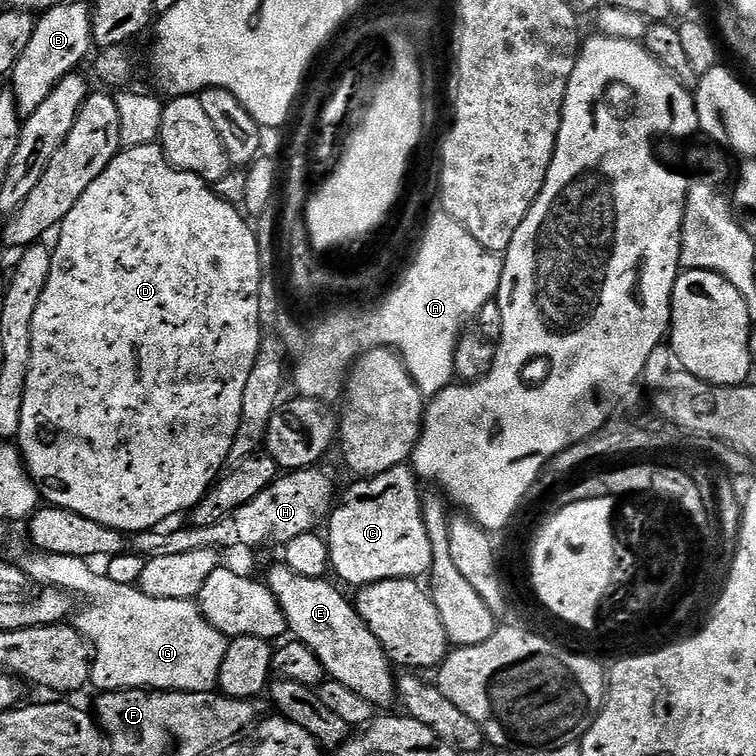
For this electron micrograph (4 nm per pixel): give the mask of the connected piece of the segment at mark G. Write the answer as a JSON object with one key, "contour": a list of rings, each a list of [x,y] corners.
{"contour":[[[33,551],[33,556],[28,556],[22,560],[24,573],[37,585],[47,586],[49,588],[64,588],[67,592],[75,594],[77,597],[85,596],[92,605],[75,613],[74,626],[88,641],[92,653],[92,678],[91,687],[100,692],[113,692],[119,688],[150,688],[153,690],[167,690],[170,692],[210,692],[217,687],[220,679],[220,671],[222,670],[222,658],[226,658],[226,650],[228,649],[229,637],[223,636],[218,630],[214,630],[214,626],[210,626],[210,622],[206,622],[206,618],[200,613],[200,605],[196,600],[179,600],[178,598],[150,598],[146,594],[142,594],[131,584],[119,584],[114,582],[103,571],[95,572],[91,568],[92,564],[82,557],[66,557],[55,556],[53,553]]]}

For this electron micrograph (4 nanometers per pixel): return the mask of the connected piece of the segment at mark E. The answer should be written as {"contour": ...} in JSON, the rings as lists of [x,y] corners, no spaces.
{"contour":[[[284,562],[278,563],[266,577],[269,590],[282,606],[288,619],[288,631],[297,640],[301,640],[314,654],[318,654],[318,662],[322,662],[325,673],[331,679],[342,682],[342,686],[350,686],[354,694],[362,694],[366,702],[377,709],[388,710],[391,704],[397,703],[397,677],[392,676],[394,665],[388,654],[374,638],[370,626],[358,614],[355,603],[348,600],[335,588],[335,583],[327,584],[327,579],[311,580],[296,574]]]}

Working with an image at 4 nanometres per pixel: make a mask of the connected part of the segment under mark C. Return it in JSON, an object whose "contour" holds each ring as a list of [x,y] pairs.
{"contour":[[[402,463],[385,473],[365,476],[354,483],[357,484],[350,485],[345,496],[343,493],[339,497],[338,506],[333,507],[326,521],[329,562],[331,571],[334,574],[336,571],[335,579],[363,586],[383,580],[416,580],[420,576],[427,577],[432,564],[431,548],[426,522],[423,521],[422,484],[415,471],[407,463]]]}

